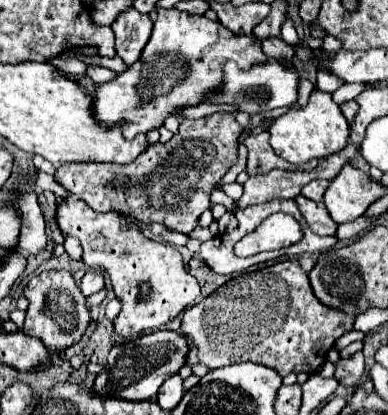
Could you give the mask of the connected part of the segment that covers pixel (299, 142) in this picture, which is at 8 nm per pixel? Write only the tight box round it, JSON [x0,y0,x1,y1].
[269,91,349,165]

